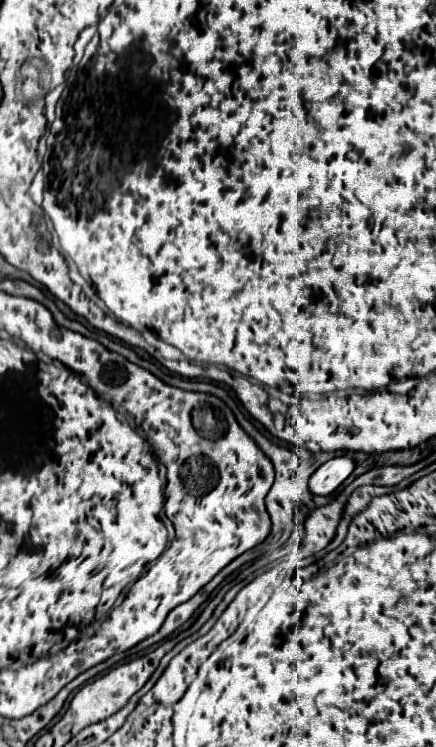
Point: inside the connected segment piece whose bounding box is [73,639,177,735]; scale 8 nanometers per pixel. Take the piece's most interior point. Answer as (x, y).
(99, 699)

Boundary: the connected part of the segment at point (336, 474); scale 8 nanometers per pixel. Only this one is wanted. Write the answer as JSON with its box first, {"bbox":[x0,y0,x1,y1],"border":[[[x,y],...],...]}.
{"bbox":[309,455,353,495],"border":[[[347,455],[333,457],[327,463],[323,463],[311,477],[309,489],[315,495],[329,495],[333,493],[353,471],[353,459]]]}

